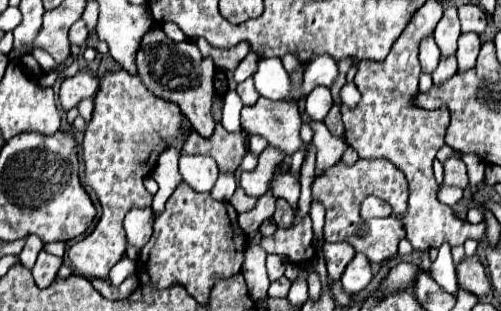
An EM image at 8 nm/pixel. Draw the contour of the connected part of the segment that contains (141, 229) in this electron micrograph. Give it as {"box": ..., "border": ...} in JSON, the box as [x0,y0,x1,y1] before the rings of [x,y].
{"box":[125,208,153,250],"border":[[[133,208],[125,216],[125,232],[127,232],[127,244],[141,250],[145,242],[151,238],[153,232],[153,218],[151,208]]]}

